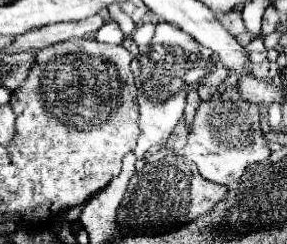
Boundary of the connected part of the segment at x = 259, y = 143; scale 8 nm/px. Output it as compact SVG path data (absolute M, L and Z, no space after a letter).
M234 89L214 93L208 101L200 103L194 117L194 129L180 155L194 161L204 179L220 185L234 185L244 175L246 165L262 163L270 157L270 149L260 131L258 105L240 99Z

